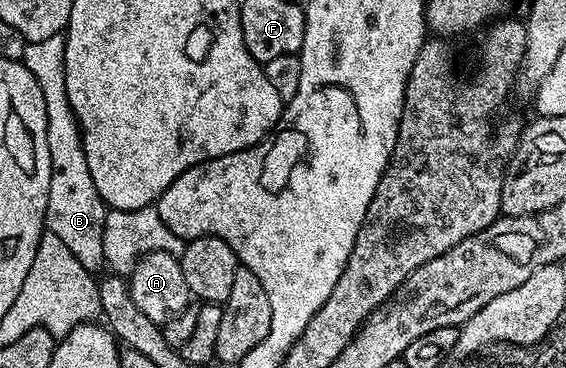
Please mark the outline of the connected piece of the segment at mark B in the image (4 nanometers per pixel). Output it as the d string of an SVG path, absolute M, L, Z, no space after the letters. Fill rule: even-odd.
M58 33L54 36L50 36L46 40L38 40L37 42L30 42L25 45L24 56L23 56L24 67L32 73L34 80L38 80L38 88L42 88L42 100L46 100L46 120L48 121L48 127L46 128L46 144L49 144L50 149L50 162L51 162L51 184L50 192L47 194L47 212L45 214L45 227L49 233L52 233L60 240L62 244L65 244L66 248L70 252L74 253L74 256L77 257L78 262L82 264L84 268L91 271L97 271L98 266L102 266L104 261L104 253L102 252L102 233L105 232L105 216L107 214L108 208L105 206L104 201L101 200L101 196L98 194L98 190L93 185L93 177L90 175L89 164L86 161L85 148L80 139L80 125L76 122L76 117L74 112L70 108L68 103L68 97L66 96L66 72L64 71L64 34Z

